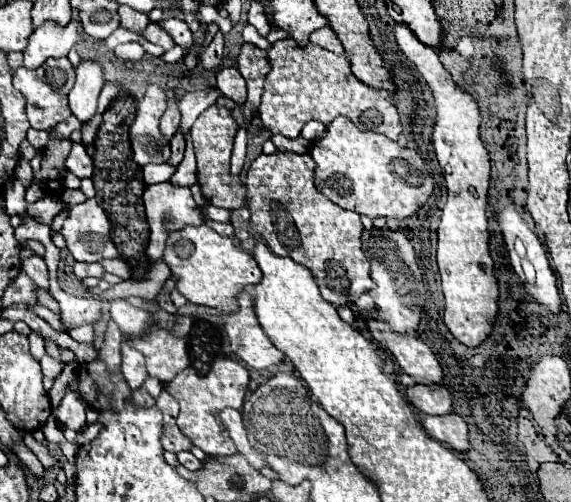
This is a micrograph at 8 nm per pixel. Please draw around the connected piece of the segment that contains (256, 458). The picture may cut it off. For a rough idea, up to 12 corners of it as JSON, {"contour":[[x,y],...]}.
{"contour":[[234,408],[220,410],[238,454],[254,468],[266,464],[264,456],[250,446],[242,424],[242,414]]}

